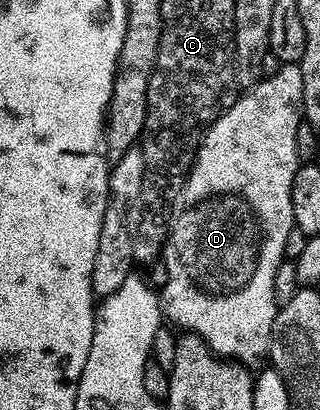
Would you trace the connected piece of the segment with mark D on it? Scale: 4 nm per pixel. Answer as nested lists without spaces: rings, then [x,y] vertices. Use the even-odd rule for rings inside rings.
[[[285,62],[273,75],[260,80],[259,83],[247,88],[237,98],[236,104],[225,111],[218,121],[210,127],[204,139],[200,142],[200,150],[196,152],[196,162],[193,163],[184,188],[180,191],[178,206],[175,208],[176,220],[170,223],[170,242],[164,246],[162,265],[168,269],[168,280],[162,290],[162,311],[165,316],[173,319],[173,324],[188,325],[198,335],[202,336],[205,343],[217,352],[228,357],[244,357],[249,351],[252,355],[263,356],[268,350],[268,341],[272,337],[272,322],[278,310],[274,299],[274,273],[277,272],[281,260],[285,258],[283,245],[286,235],[294,227],[292,221],[292,202],[290,201],[290,185],[294,185],[294,173],[301,166],[302,160],[298,157],[294,137],[298,134],[298,125],[302,122],[304,109],[304,86],[302,85],[302,69],[299,62]]]

